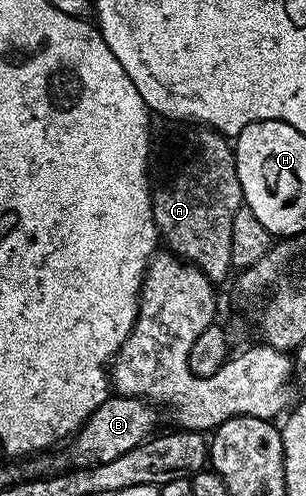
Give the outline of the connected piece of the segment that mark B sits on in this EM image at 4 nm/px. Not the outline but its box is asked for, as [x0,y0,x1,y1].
[69,396,160,464]

